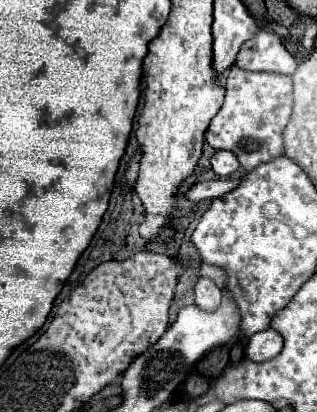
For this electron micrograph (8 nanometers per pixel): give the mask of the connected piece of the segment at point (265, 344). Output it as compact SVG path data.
M265 329L261 333L255 333L249 337L249 347L247 347L247 357L251 361L269 361L279 355L283 349L283 337L275 329Z

